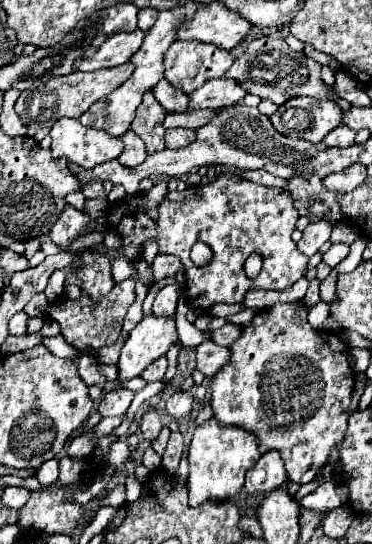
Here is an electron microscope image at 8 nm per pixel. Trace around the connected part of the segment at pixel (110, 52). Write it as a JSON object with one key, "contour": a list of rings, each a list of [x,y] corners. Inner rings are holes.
{"contour":[[[137,28],[135,32],[113,34],[113,38],[103,42],[103,46],[95,52],[95,58],[81,62],[79,70],[91,72],[99,68],[111,68],[111,66],[125,64],[139,50],[143,38],[145,38],[145,32],[141,28]]]}

